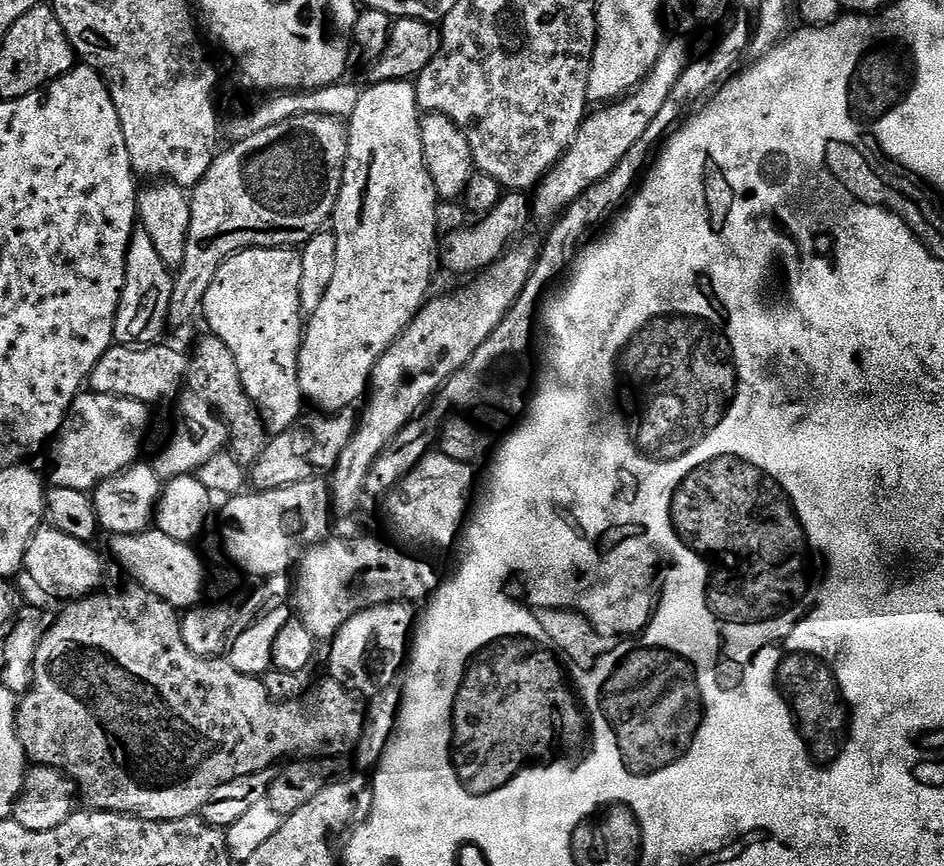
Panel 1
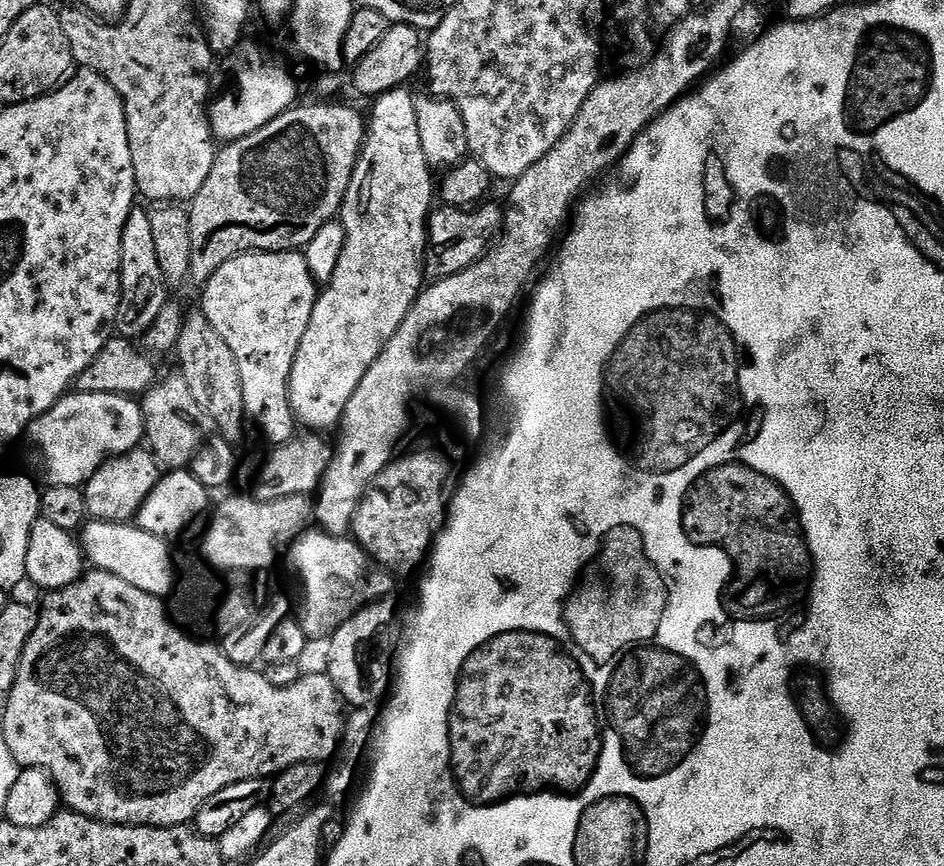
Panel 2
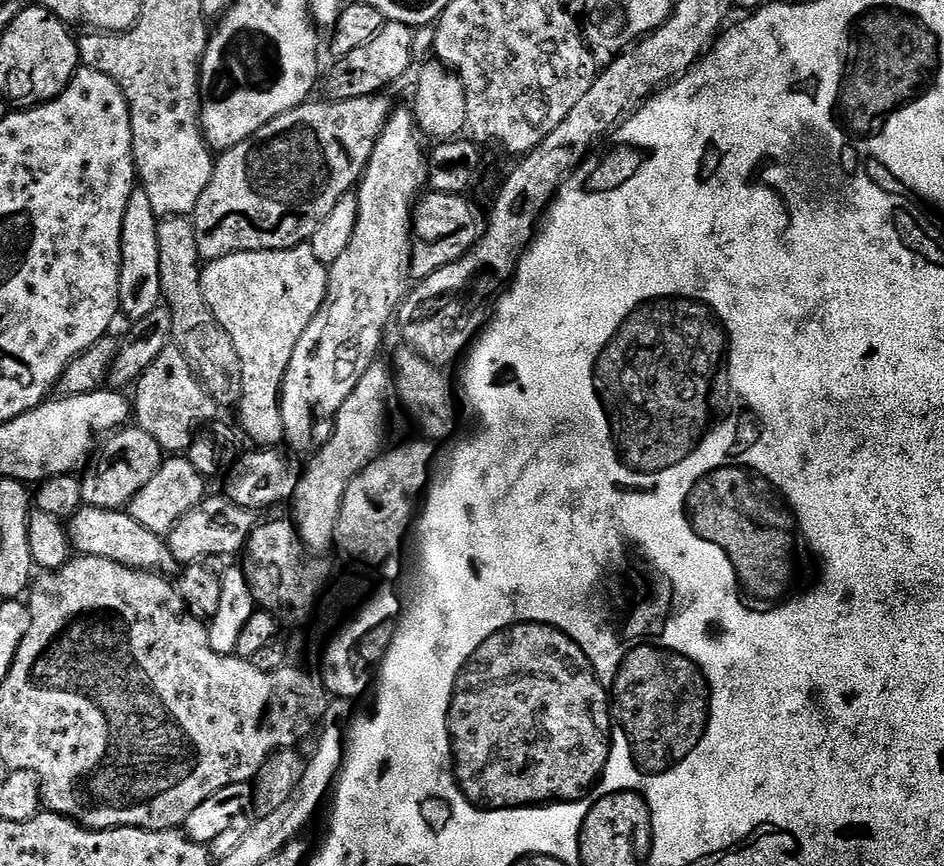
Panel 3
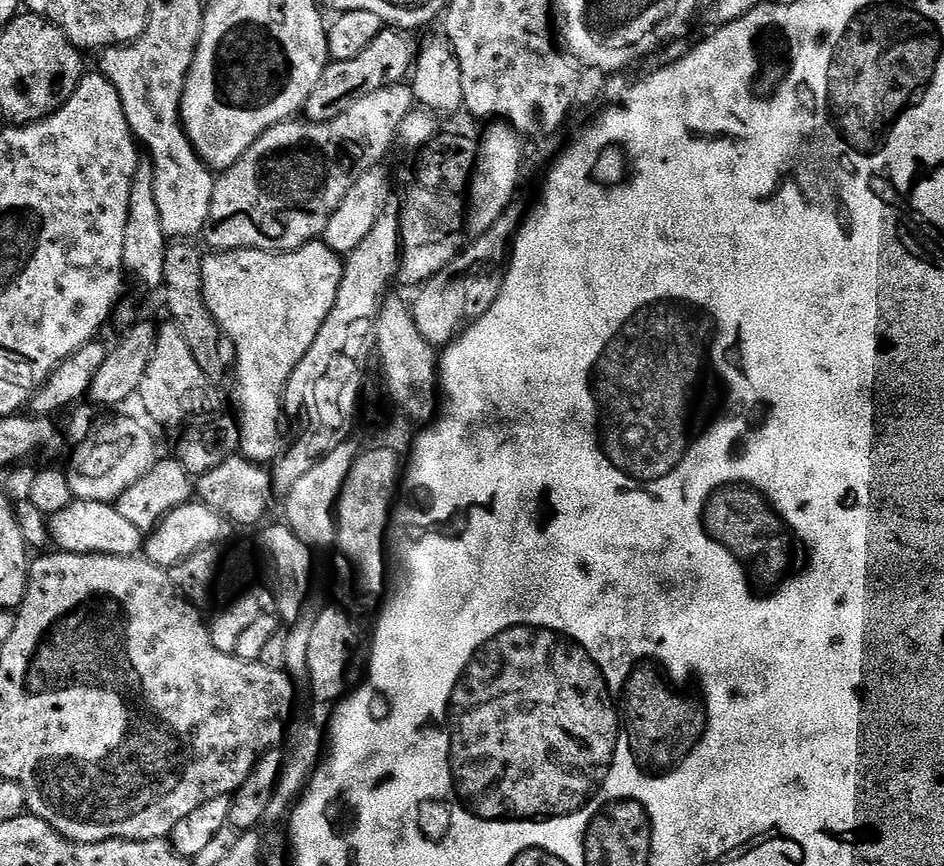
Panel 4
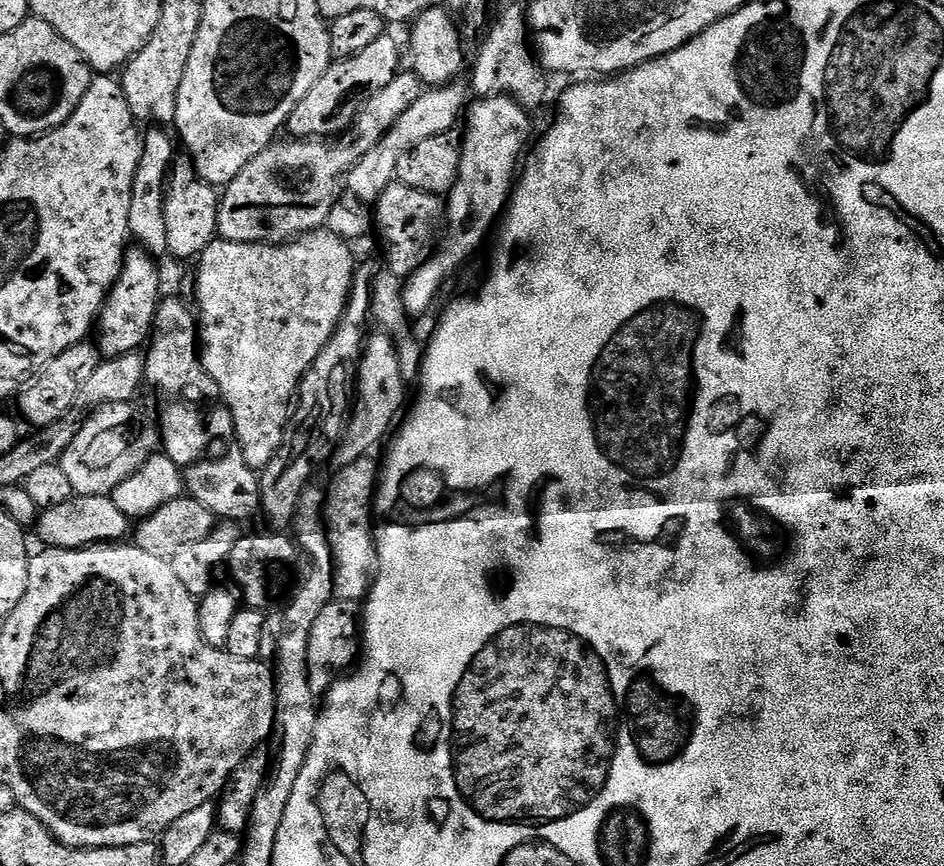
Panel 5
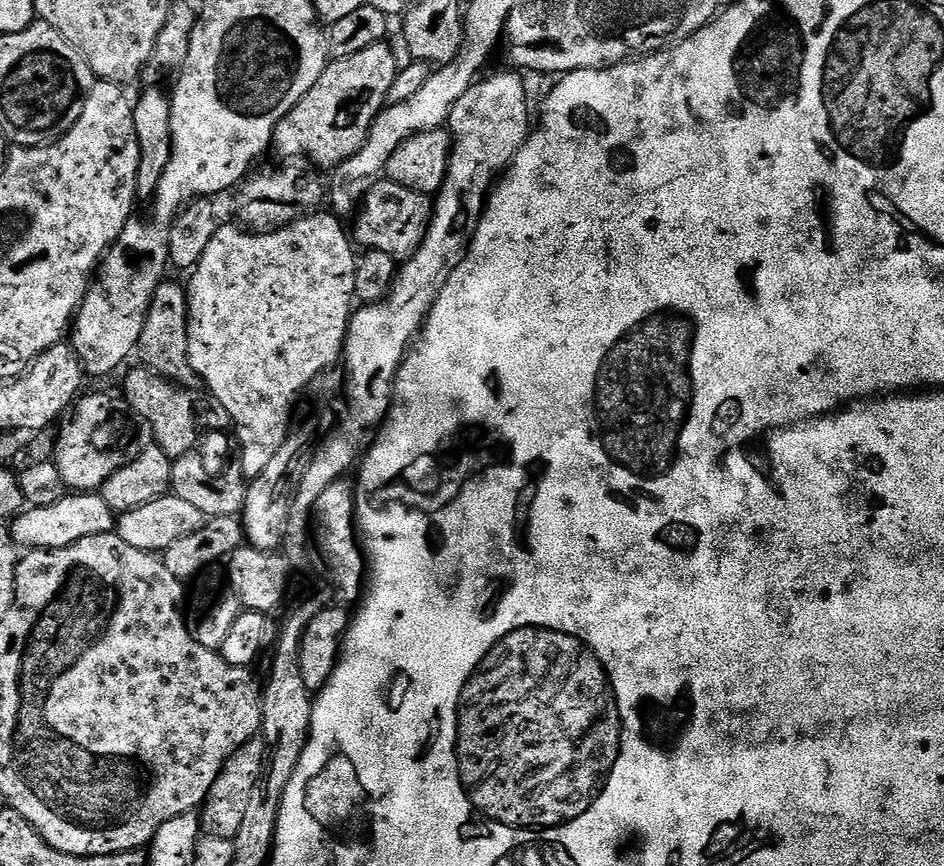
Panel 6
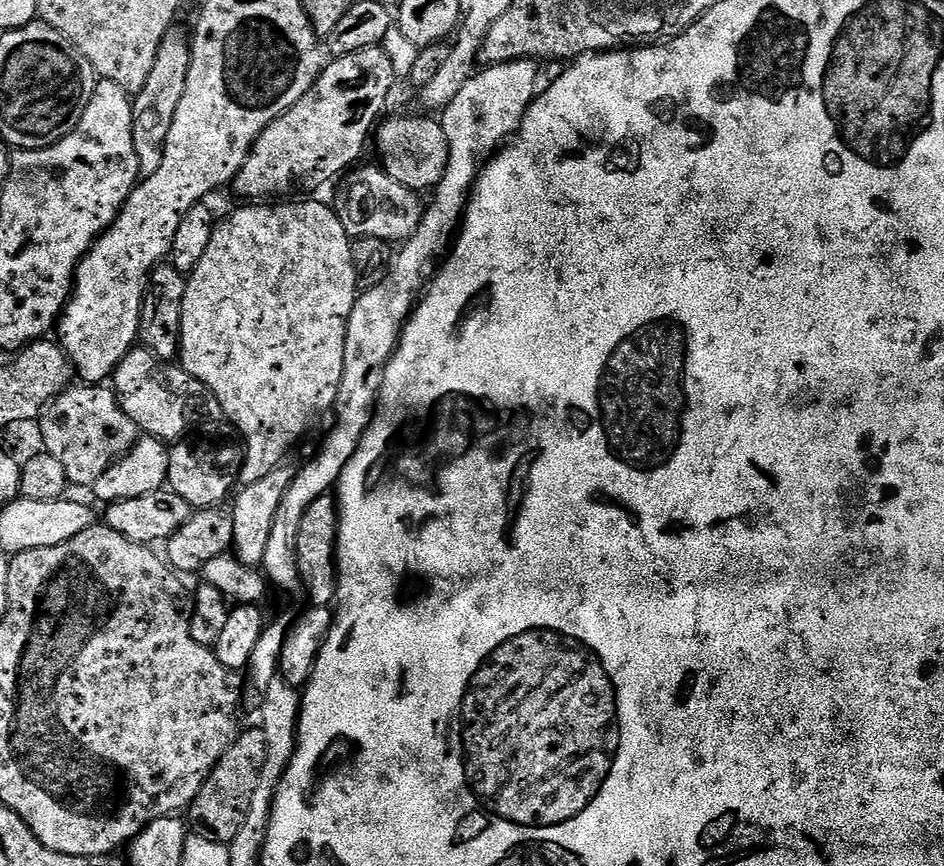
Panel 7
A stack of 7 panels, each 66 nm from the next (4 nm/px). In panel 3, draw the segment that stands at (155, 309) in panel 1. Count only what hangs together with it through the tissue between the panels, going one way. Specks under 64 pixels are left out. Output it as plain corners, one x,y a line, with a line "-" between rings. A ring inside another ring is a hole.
143,186
133,188
126,214
122,218
122,254
120,255
120,312
135,322
146,318
161,307
160,279
158,278
158,226
160,220
146,198

